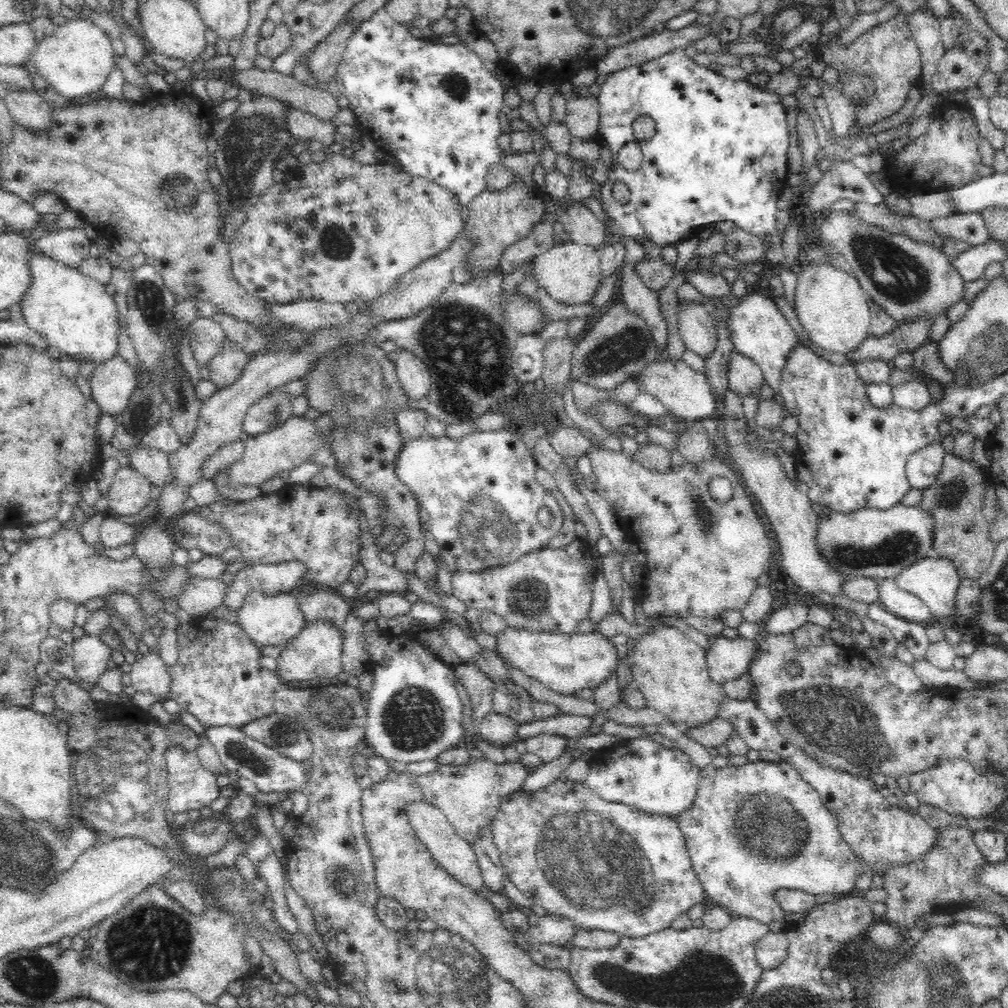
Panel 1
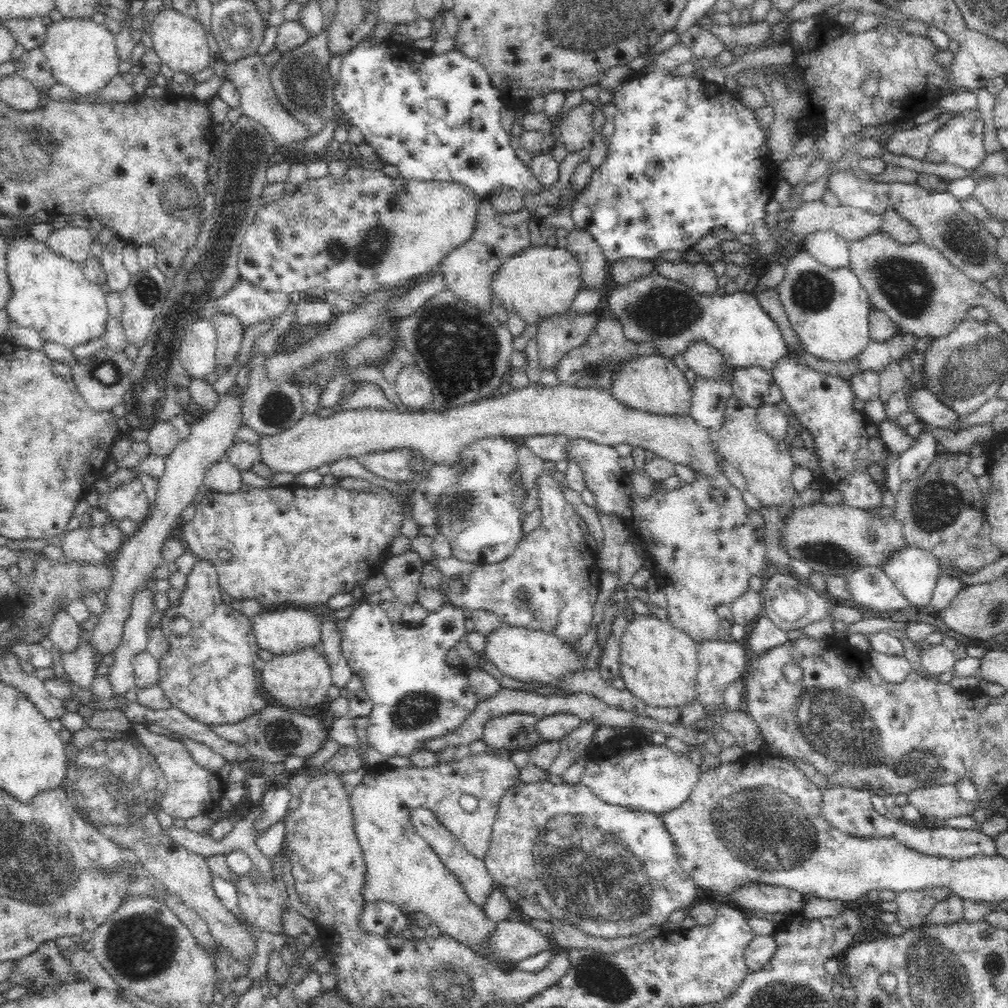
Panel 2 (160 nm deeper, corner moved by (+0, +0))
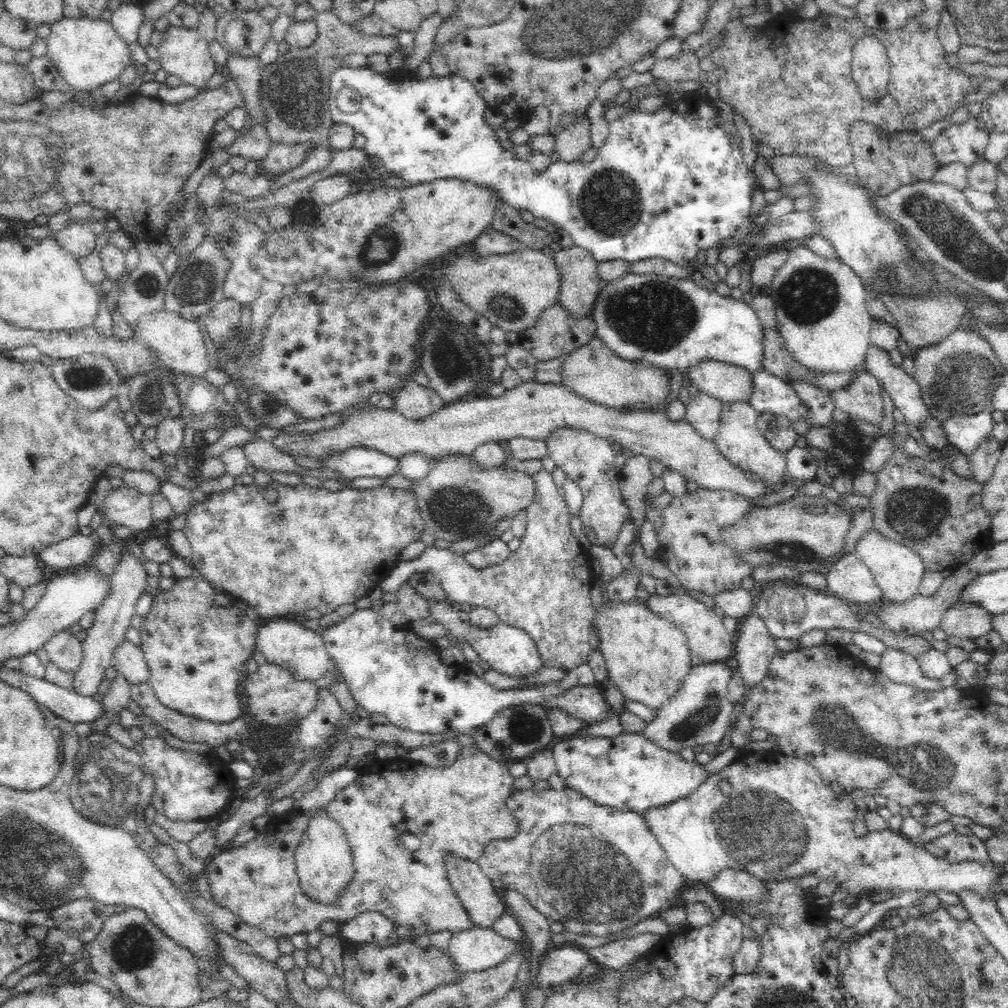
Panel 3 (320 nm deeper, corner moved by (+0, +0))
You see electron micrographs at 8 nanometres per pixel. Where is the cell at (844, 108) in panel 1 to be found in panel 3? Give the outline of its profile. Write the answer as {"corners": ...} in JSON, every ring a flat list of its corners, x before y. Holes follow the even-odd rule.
{"corners":[[854,122,849,128,849,142,852,147,851,174,858,177,861,185,886,196,902,186,918,181,930,181,940,166,932,154,932,143,924,140,921,133,899,131,888,133,881,128,864,122]]}

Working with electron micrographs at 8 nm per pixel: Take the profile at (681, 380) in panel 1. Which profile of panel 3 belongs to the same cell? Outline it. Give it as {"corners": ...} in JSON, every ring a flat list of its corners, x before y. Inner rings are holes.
{"corners":[[599,338,589,340,583,347,572,349,561,357,562,382,568,390,579,393,588,401,614,409,645,408,645,411,656,411,664,404,670,390,670,370,658,368,640,360,624,360,612,352]]}

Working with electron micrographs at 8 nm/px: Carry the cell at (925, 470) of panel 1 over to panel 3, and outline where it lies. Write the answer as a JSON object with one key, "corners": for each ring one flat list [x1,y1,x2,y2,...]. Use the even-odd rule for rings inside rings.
{"corners":[[870,345,865,356,866,372,869,372,888,392,894,406,905,417,906,422,920,428,930,416,922,401,920,385,913,376,909,376,902,367,896,367,888,351]]}

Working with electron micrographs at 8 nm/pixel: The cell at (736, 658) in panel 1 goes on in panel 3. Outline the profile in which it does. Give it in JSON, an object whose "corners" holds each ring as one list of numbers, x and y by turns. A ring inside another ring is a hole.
{"corners":[[725,660,705,661,691,668,671,699,656,711,656,717,647,723,641,732,657,747,668,752,679,754,683,748,694,748,704,744,722,746,731,730,730,716,733,711,732,702,728,698,728,682,734,670]]}

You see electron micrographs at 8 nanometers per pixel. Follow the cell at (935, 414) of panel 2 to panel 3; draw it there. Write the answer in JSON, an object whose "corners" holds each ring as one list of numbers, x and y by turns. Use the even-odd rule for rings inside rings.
{"corners":[[984,410,974,416,952,416,942,423,949,437,949,443,957,447,964,455,971,455,978,446,991,436,995,426,994,412]]}

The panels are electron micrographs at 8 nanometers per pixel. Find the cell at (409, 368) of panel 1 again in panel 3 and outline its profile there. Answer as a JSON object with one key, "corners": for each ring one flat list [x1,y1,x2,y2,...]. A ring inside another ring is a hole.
{"corners":[[413,378,404,380,401,387,392,392,392,398,392,409,412,421,430,417,445,406,437,392,419,385]]}

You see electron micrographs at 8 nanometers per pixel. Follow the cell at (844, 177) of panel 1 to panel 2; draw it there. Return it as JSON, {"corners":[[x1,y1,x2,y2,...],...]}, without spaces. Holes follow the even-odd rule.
{"corners":[[851,169,836,170,836,173,828,175,826,189,834,192,840,205,860,208,882,216,888,209,896,211,900,218,916,226,920,241,936,248,956,268,965,272,970,280,981,285,990,278,996,278,1000,282,1006,276,1007,264,1002,263,996,253,997,238,990,231,986,231,976,217,965,212,962,201,956,199,952,193,946,190,933,194,918,183,862,181,850,173]]}

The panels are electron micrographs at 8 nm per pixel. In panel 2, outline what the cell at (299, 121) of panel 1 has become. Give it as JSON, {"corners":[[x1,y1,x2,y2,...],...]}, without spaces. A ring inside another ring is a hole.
{"corners":[[254,54,228,63,225,77,230,79,231,83,238,89,244,115,262,124,266,128,265,131,276,140,278,147,302,142,310,137,310,132,278,102,271,85,269,70,263,57,260,54]]}

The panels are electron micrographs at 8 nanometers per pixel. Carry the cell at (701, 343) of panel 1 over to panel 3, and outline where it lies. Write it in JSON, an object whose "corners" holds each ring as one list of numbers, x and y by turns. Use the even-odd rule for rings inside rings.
{"corners":[[700,360,686,370,685,376,691,378,694,390,702,391,713,396,722,403,742,402,749,403,749,393,752,392,752,373,742,367,726,364,716,360]]}

